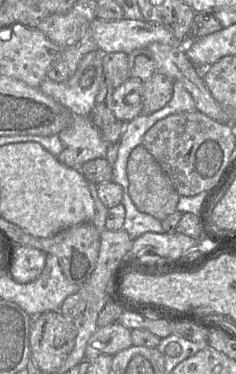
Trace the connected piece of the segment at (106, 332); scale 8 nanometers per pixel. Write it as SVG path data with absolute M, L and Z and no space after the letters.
M116 322L108 326L98 327L87 341L85 357L113 356L130 346L132 346L131 331Z

